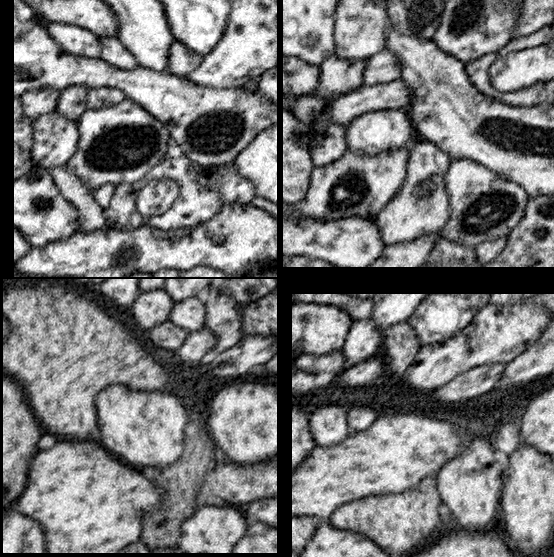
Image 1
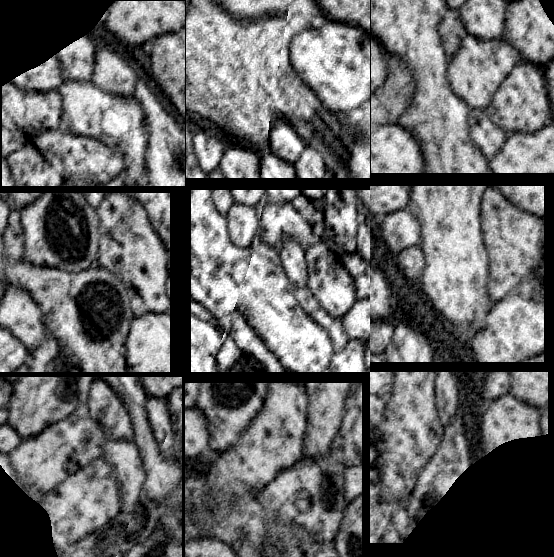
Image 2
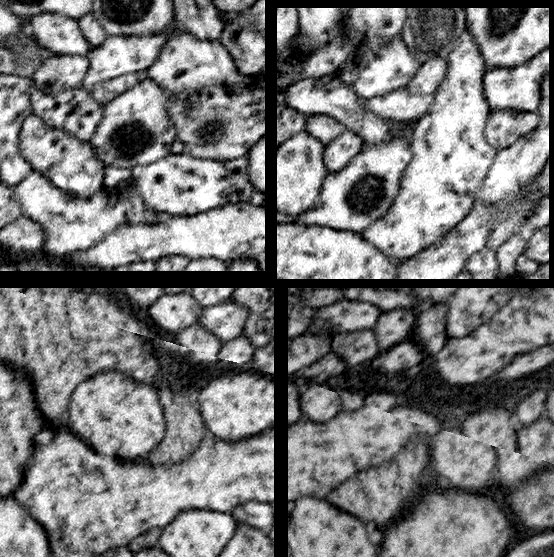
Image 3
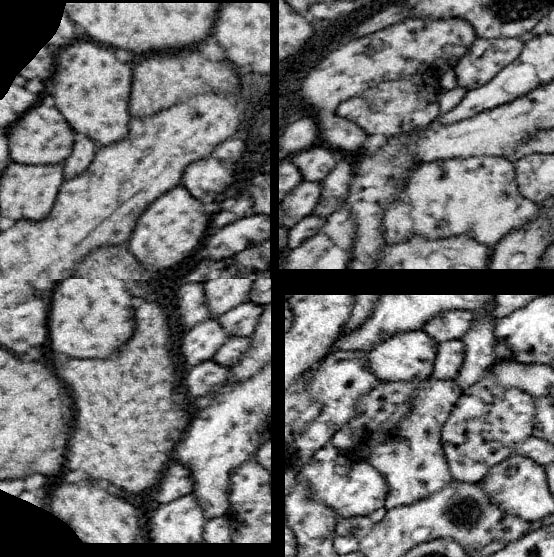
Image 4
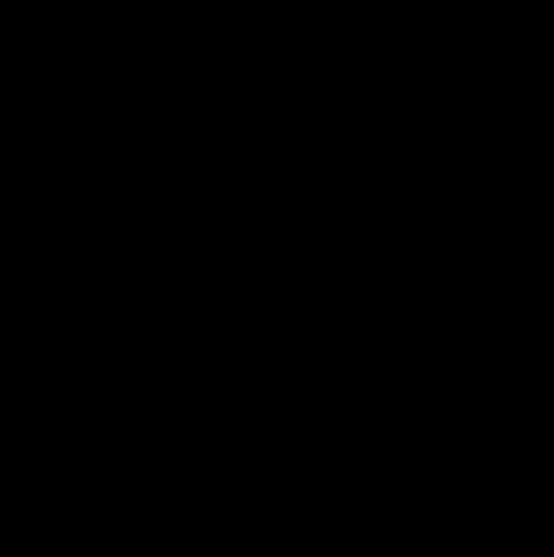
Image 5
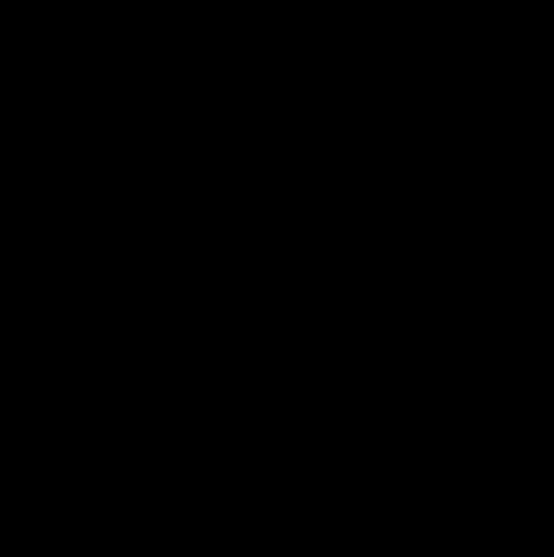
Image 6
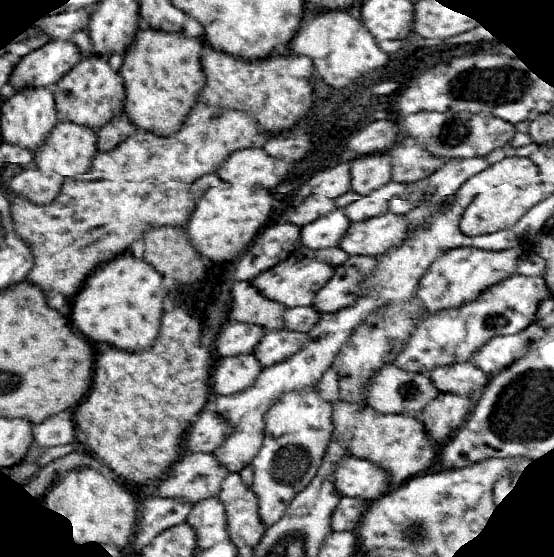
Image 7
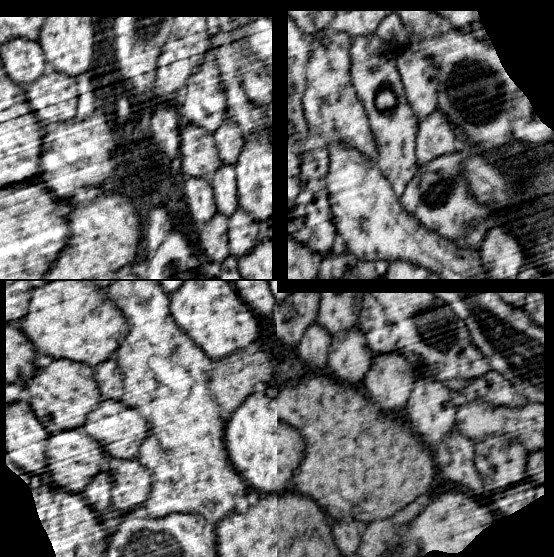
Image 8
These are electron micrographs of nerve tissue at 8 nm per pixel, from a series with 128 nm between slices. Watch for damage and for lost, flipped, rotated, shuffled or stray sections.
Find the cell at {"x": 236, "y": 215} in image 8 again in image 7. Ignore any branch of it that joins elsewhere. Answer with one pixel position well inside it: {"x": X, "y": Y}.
{"x": 326, "y": 231}

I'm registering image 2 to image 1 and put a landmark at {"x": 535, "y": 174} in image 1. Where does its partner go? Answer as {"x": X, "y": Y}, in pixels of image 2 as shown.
{"x": 315, "y": 542}

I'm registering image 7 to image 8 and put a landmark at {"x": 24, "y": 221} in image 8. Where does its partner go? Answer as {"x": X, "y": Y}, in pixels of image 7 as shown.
{"x": 270, "y": 20}

